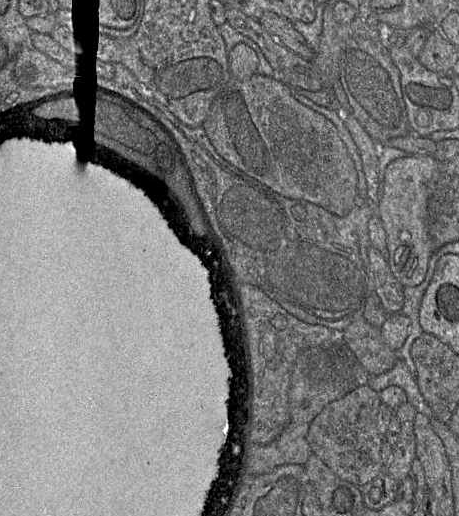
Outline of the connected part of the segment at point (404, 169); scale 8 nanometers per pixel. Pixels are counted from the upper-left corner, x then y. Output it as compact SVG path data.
M410 155L394 160L385 170L384 193L379 200L377 215L387 236L390 269L404 287L417 286L424 280L434 252L428 233L427 198L429 183L437 168L434 156Z

